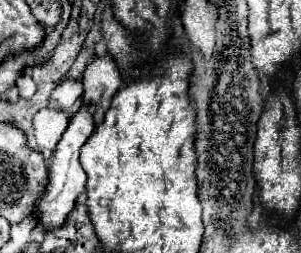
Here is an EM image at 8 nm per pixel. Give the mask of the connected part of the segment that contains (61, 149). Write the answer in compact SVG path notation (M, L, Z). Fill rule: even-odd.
M81 106L71 116L69 126L67 126L63 138L59 140L59 144L55 146L53 156L49 158L49 184L47 184L45 192L37 198L35 210L33 210L33 216L37 218L37 222L39 222L39 226L41 226L43 232L49 232L49 230L55 230L55 228L63 226L65 220L67 220L67 216L75 208L75 202L77 202L79 194L85 192L85 188L87 188L87 174L81 168L79 150L89 140L89 136L91 136L93 130L95 130L95 120L93 120L91 110L89 110L89 106Z

